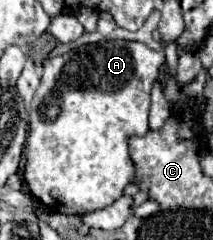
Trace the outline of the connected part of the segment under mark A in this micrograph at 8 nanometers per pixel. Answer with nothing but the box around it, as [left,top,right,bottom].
[25,40,163,216]

